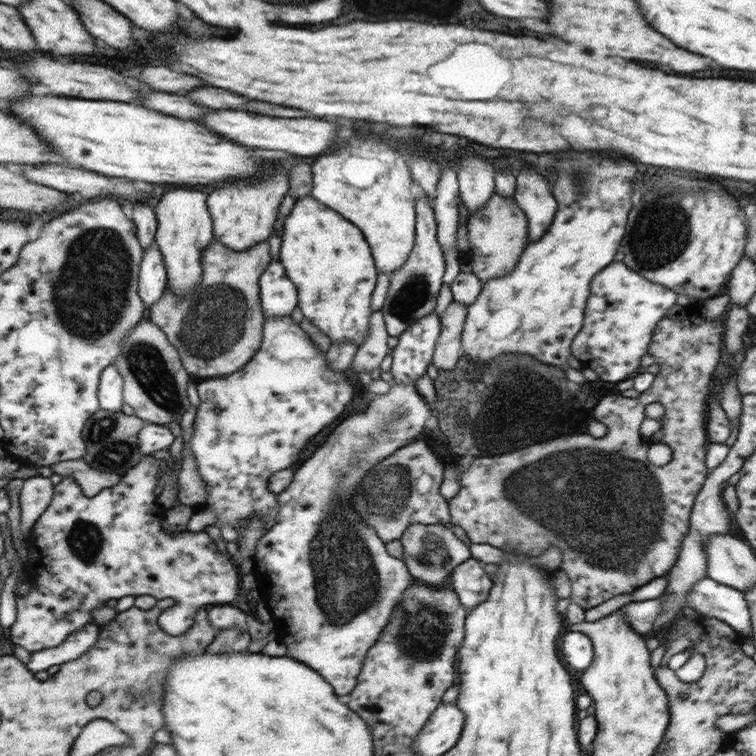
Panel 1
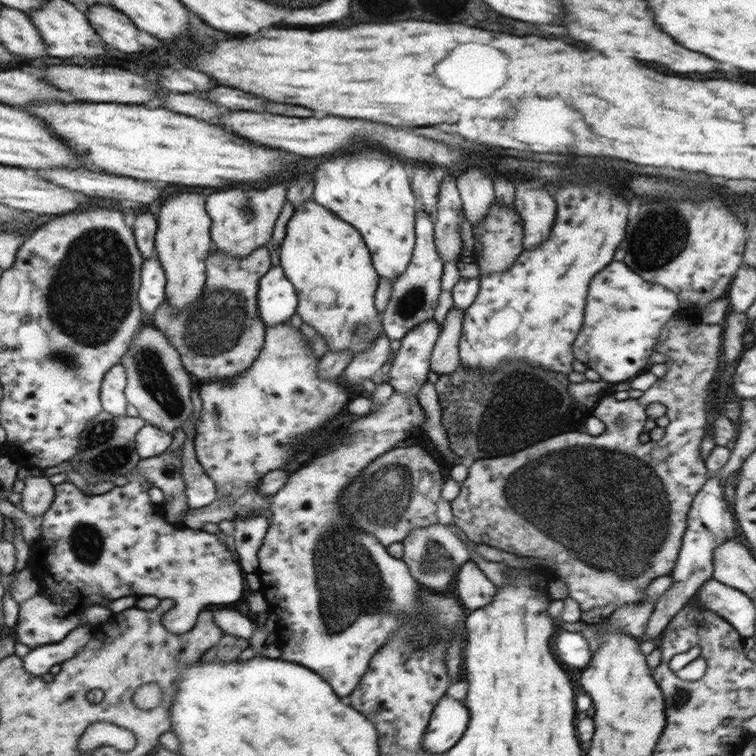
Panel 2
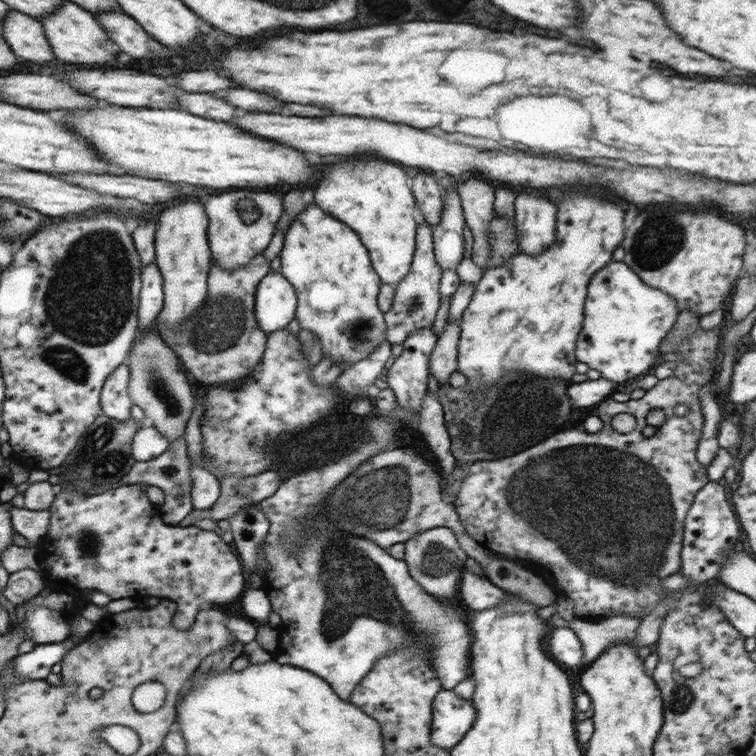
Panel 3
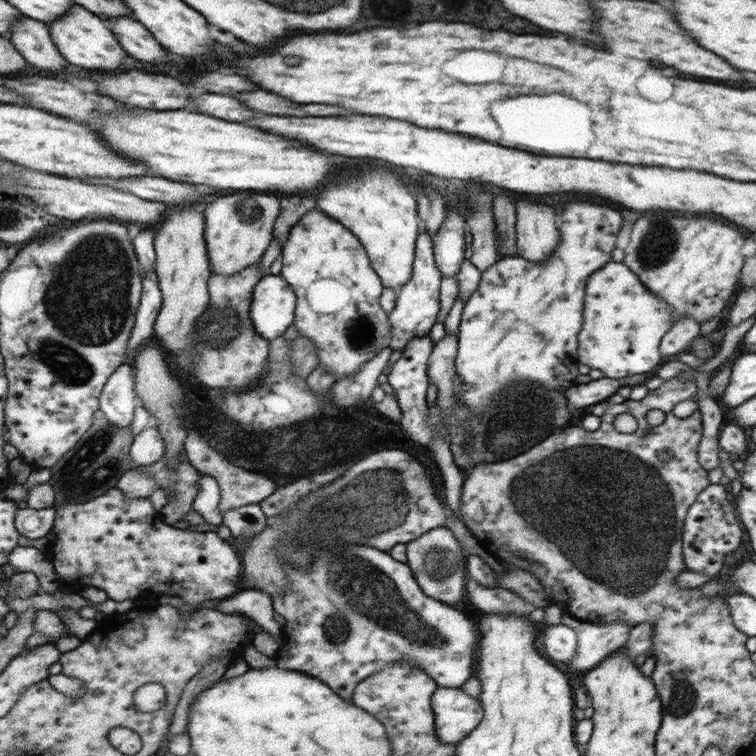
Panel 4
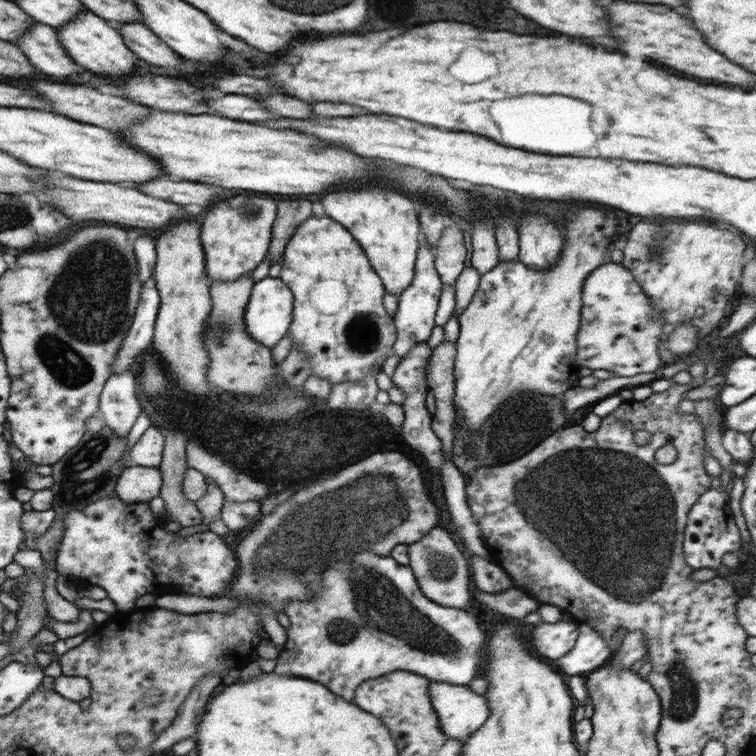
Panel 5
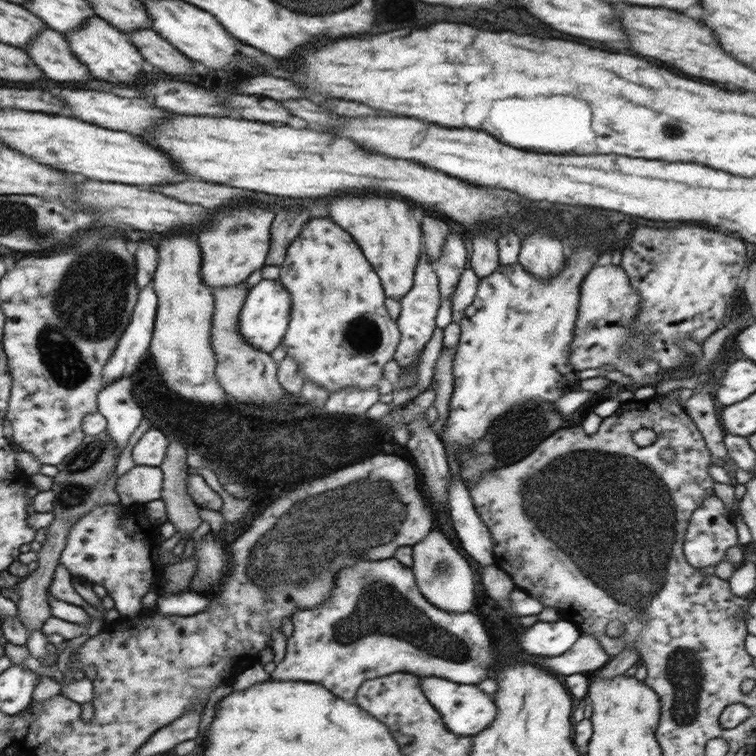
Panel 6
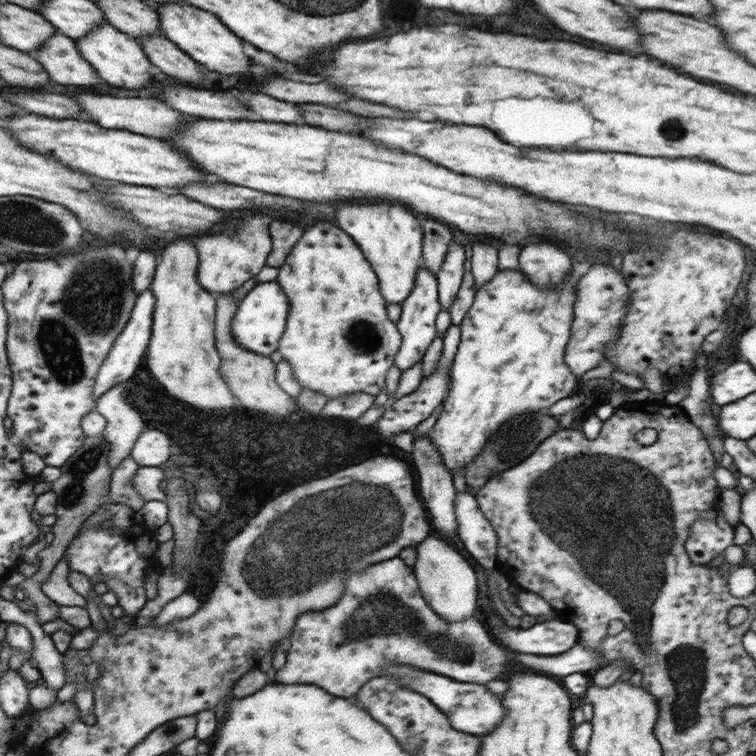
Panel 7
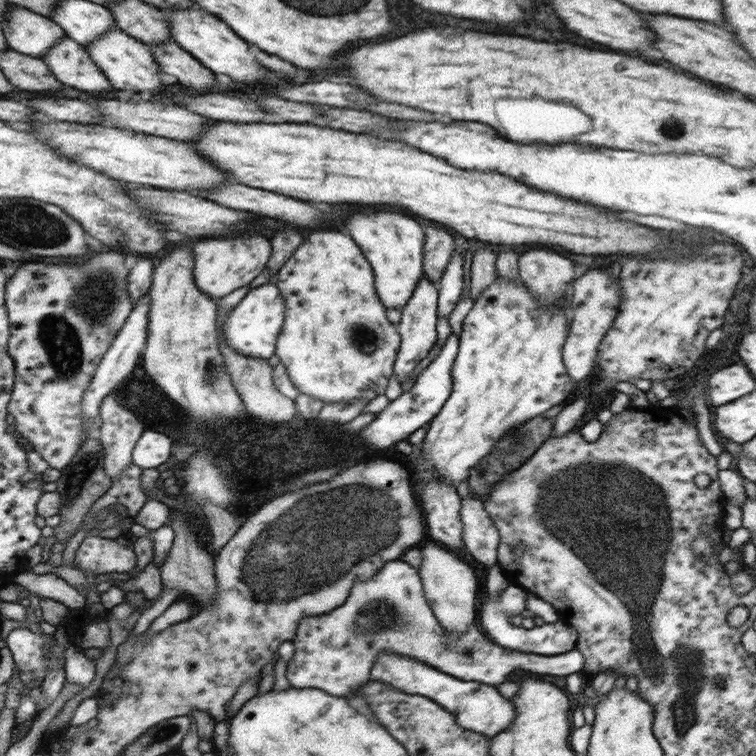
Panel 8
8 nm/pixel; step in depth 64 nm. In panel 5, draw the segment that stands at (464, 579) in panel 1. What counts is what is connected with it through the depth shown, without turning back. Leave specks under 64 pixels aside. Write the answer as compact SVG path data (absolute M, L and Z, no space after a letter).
M514 586L506 592L500 594L488 594L482 590L476 590L473 587L473 599L481 605L487 606L490 610L504 614L507 619L524 620L530 612L538 610L540 603L534 598L525 594L520 588Z

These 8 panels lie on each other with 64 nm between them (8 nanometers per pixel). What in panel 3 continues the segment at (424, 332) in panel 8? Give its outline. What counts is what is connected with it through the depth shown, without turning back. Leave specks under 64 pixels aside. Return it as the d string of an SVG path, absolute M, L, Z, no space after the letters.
M419 219L415 236L415 251L408 274L395 285L395 293L390 310L383 313L386 323L386 341L402 344L413 330L432 327L441 303L439 284L443 268L434 254L433 229Z

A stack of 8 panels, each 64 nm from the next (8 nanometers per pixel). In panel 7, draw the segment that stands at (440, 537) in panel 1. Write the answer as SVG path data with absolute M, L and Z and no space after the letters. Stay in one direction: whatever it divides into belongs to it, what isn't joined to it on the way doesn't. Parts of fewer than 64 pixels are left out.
M433 533L414 547L418 558L412 568L425 602L441 616L440 618L450 623L472 618L478 602L478 578L471 564L454 550L448 540Z

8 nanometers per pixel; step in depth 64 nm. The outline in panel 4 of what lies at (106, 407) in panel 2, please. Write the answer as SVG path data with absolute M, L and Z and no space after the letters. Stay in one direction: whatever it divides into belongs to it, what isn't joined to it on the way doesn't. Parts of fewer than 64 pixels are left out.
M130 364L121 365L108 377L103 391L99 396L99 415L106 417L110 424L119 426L120 428L130 425L134 418L134 408L142 406L141 400L138 400L134 394L133 376L133 368Z

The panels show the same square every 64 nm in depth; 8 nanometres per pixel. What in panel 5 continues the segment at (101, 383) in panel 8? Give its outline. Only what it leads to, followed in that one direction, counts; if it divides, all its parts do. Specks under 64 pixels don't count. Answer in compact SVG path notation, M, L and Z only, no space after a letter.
M150 277L141 287L141 295L135 315L122 341L117 360L112 365L113 373L136 371L136 358L152 347L156 317L161 305L156 279Z

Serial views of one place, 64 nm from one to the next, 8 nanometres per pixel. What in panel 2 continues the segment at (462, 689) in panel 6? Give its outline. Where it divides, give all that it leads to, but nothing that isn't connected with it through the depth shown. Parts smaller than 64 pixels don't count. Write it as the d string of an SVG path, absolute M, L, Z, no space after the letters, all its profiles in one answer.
M447 694L438 701L423 734L423 750L431 754L444 754L462 738L470 720L464 702L453 700Z

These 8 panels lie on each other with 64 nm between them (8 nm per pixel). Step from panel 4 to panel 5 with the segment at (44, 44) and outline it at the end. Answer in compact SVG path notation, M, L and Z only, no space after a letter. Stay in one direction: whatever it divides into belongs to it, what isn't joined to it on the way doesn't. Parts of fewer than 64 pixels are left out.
M32 24L28 32L18 40L18 46L38 70L50 76L68 78L80 72L80 68L66 56L64 48L60 46L54 28L46 24Z

